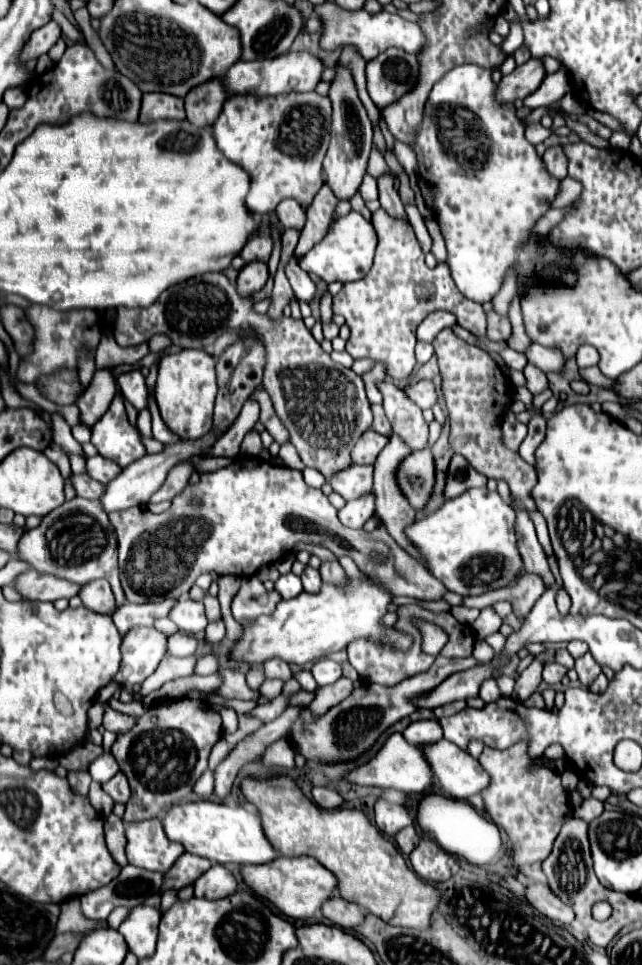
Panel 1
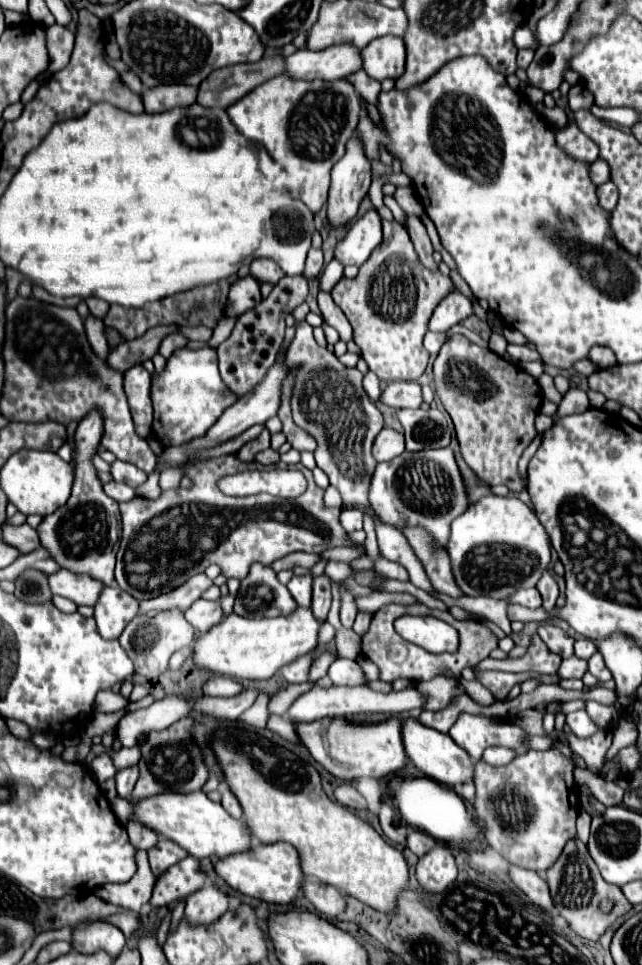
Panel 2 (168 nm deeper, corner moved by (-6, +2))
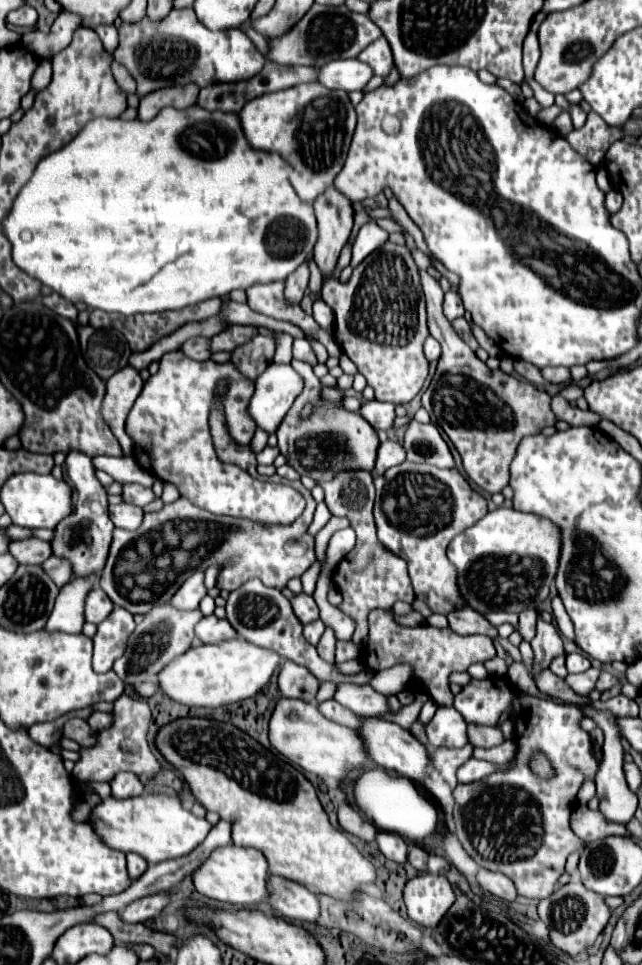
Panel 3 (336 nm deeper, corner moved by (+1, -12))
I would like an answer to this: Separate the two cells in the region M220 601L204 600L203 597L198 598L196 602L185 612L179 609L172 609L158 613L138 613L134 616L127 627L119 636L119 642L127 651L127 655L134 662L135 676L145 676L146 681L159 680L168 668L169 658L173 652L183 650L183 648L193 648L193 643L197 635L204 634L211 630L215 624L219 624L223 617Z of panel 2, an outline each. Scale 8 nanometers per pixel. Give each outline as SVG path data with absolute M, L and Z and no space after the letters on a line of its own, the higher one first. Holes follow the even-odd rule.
M201 597L184 612L185 620L195 628L197 635L204 634L224 619L221 608L220 601L204 600Z
M172 609L162 611L158 613L138 613L134 616L127 627L119 636L119 642L127 651L127 655L131 657L131 661L134 662L135 676L145 676L146 681L159 680L168 668L171 668L169 664L169 658L173 652L177 650L183 650L183 648L193 648L193 643L197 637L195 628L192 628L191 624L185 620L184 612L180 612L179 609Z

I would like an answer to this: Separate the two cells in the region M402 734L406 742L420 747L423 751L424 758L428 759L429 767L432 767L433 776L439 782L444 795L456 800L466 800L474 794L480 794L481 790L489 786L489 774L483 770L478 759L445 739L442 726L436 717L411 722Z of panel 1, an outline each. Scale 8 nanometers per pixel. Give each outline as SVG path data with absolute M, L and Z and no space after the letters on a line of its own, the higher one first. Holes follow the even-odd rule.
M436 717L411 722L402 734L406 742L417 747L432 745L432 742L440 742L444 737L442 726Z
M443 737L432 745L421 745L424 758L432 767L433 776L439 782L444 795L456 800L466 800L489 786L489 774L483 770L478 759L466 750Z

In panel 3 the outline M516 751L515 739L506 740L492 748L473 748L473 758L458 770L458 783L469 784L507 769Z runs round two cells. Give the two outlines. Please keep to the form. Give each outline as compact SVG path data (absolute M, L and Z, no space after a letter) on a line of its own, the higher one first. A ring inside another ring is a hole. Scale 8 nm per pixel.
M511 739L492 748L473 748L473 758L485 760L486 762L496 765L510 764L515 751L515 739Z
M470 758L458 770L458 783L469 784L486 778L486 776L507 769L508 764L496 765L485 760Z

